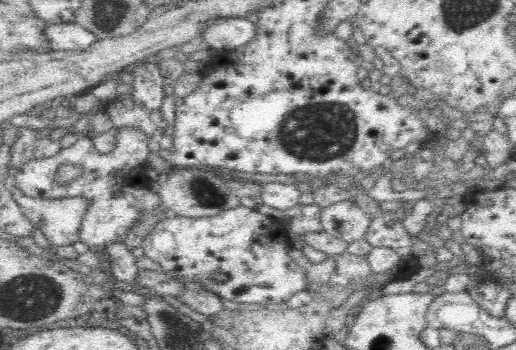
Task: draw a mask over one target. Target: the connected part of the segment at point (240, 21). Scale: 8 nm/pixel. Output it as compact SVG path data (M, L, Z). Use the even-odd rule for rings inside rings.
M245 17L219 18L215 27L208 28L201 37L211 46L210 51L223 52L255 40L256 25Z

